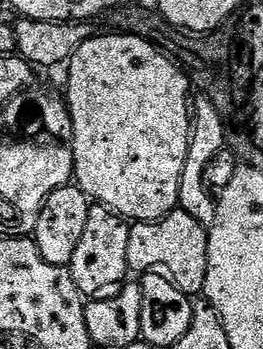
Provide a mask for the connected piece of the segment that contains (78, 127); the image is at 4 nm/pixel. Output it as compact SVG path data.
M119 32L97 33L95 37L86 40L71 57L67 63L68 69L68 94L66 101L68 111L72 117L72 155L74 156L75 185L80 191L88 195L93 203L109 206L116 214L121 214L125 220L137 222L156 222L164 218L170 211L177 209L180 201L180 181L182 180L182 168L186 164L188 155L188 139L192 137L192 119L190 113L190 98L188 102L188 90L190 91L190 78L187 73L173 59L168 59L160 51L159 45L147 42L133 34L122 34Z

